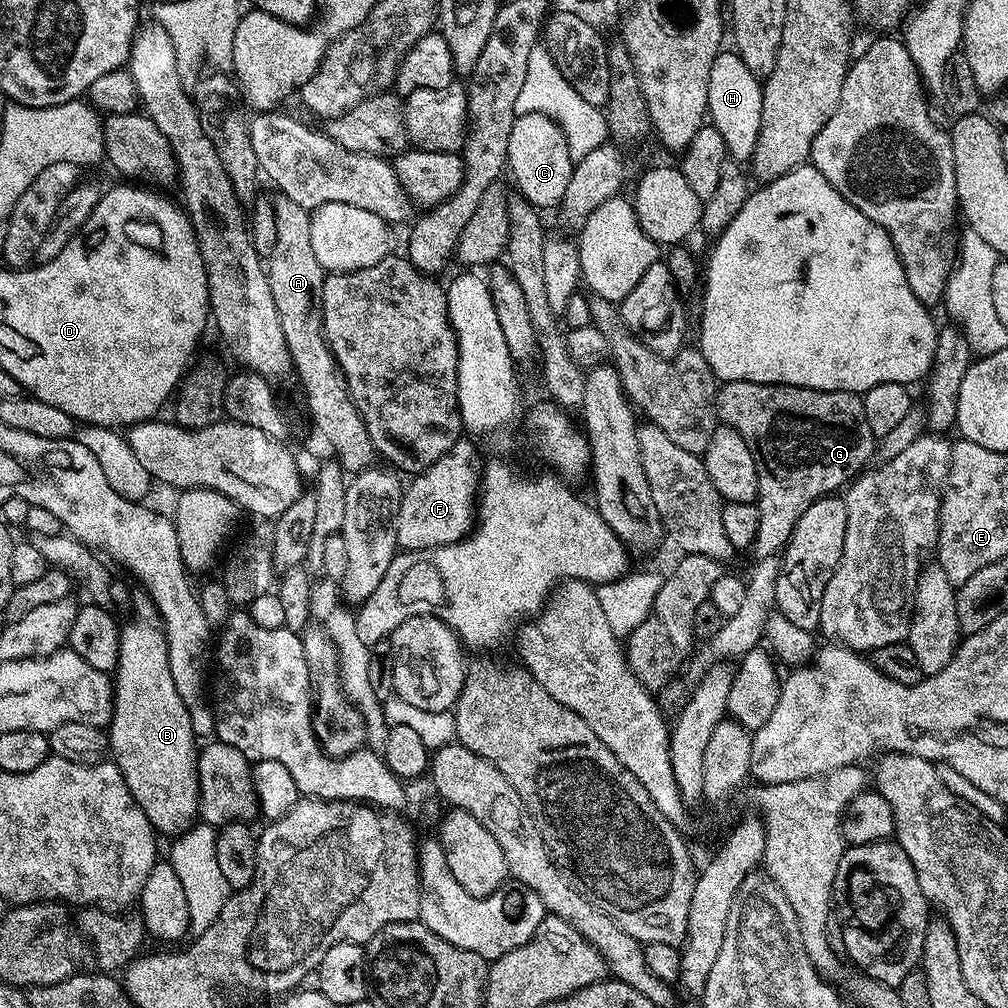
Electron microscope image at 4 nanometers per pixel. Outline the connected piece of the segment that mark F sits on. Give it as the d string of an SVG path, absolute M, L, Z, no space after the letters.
M457 440L445 456L435 460L426 471L417 473L403 489L396 511L395 536L399 549L424 551L454 546L472 531L482 472L478 464L476 468L476 448L466 440Z

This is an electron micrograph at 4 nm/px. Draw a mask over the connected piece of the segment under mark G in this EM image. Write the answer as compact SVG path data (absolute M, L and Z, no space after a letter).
M730 380L719 385L716 415L720 424L728 424L738 430L742 438L746 438L746 446L750 446L754 454L758 470L758 494L754 503L760 510L760 526L750 552L757 561L783 553L800 515L815 500L839 493L861 475L869 467L878 443L878 438L866 422L863 399L855 392L823 392L789 384Z

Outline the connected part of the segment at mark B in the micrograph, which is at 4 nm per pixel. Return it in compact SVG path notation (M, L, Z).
M139 594L132 600L132 620L123 621L120 630L120 653L114 673L114 691L112 694L112 722L106 729L111 755L119 768L130 794L146 814L157 833L165 832L168 838L175 838L197 823L200 811L200 783L196 758L198 738L192 732L190 714L186 702L174 686L170 670L170 658L164 633L164 621L156 609L151 596Z

